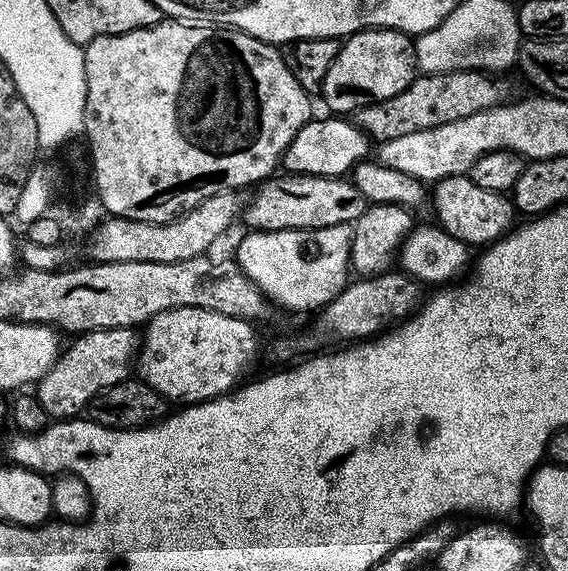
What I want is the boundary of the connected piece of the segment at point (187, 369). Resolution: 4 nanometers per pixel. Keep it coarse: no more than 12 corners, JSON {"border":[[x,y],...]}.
{"border":[[173,307],[145,324],[136,375],[174,405],[239,386],[255,324]]}

